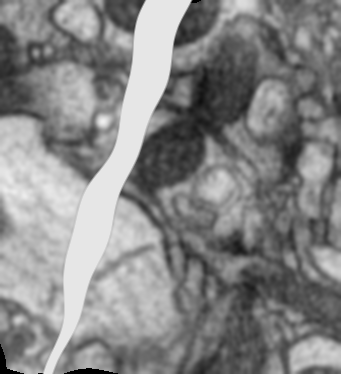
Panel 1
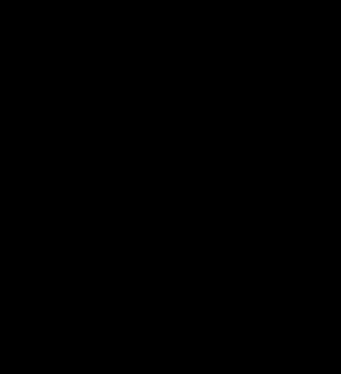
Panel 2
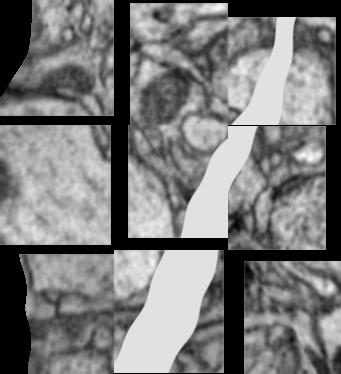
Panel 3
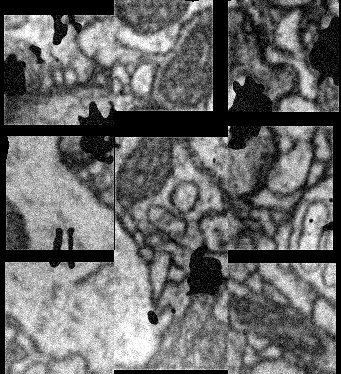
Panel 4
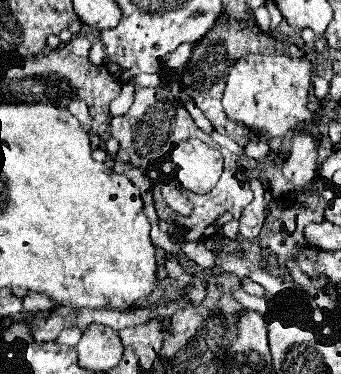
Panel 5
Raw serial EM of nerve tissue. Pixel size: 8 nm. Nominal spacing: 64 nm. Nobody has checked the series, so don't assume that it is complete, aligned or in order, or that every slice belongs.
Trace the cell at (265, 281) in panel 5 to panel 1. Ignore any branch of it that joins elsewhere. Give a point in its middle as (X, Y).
(293, 318)

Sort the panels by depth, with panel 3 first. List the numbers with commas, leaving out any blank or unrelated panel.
3, 5, 1, 4

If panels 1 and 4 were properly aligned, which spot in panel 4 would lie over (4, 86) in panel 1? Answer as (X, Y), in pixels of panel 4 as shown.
(25, 106)

